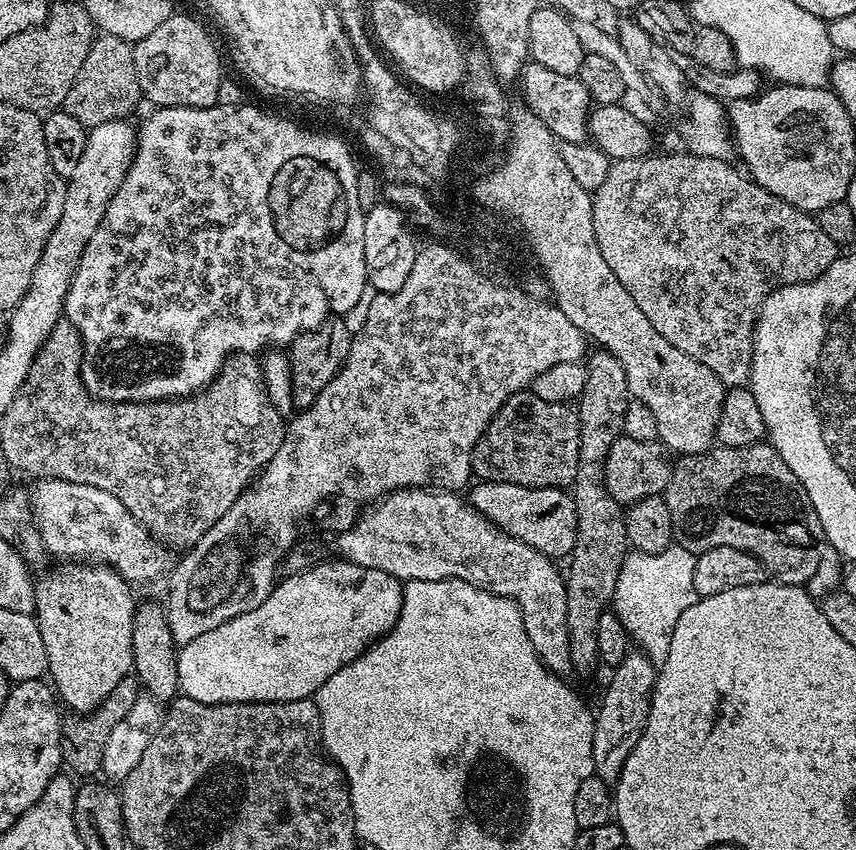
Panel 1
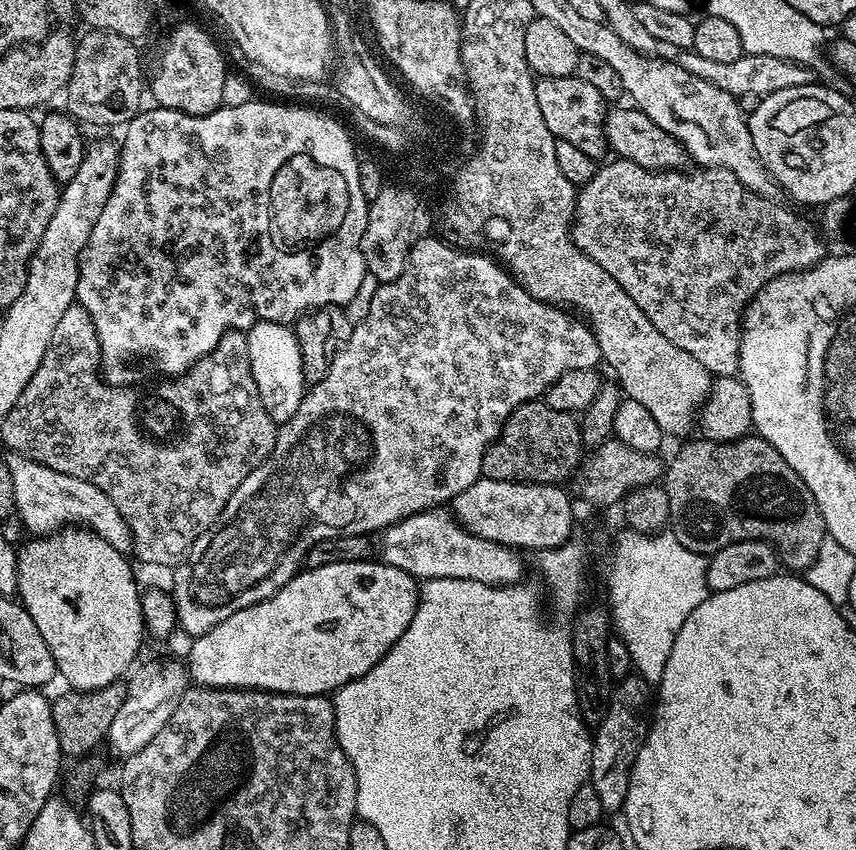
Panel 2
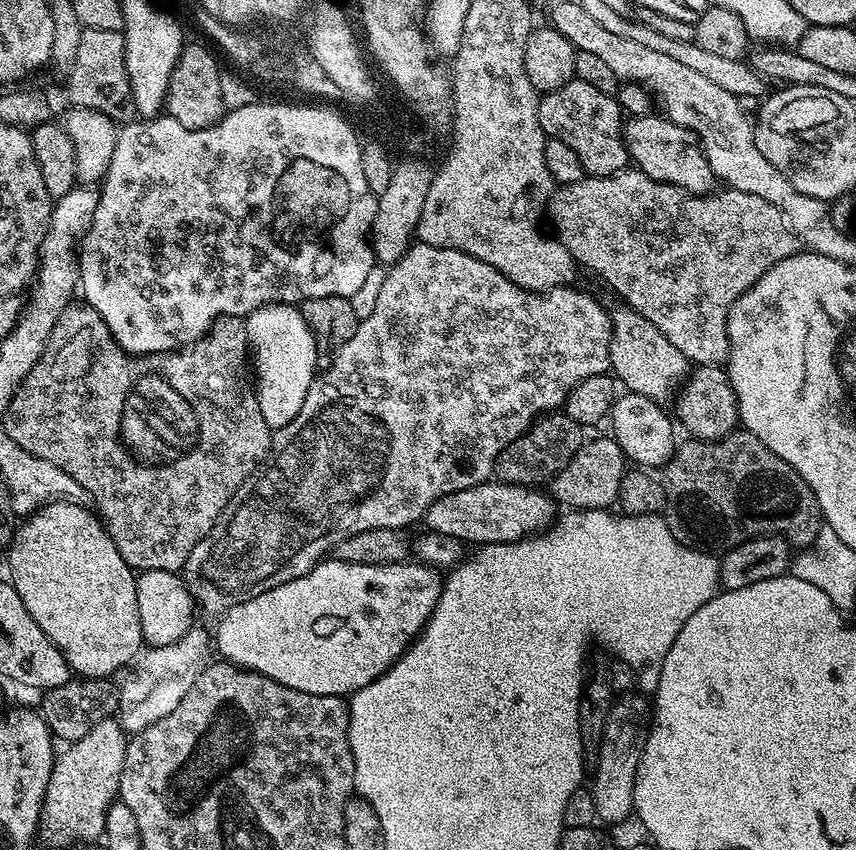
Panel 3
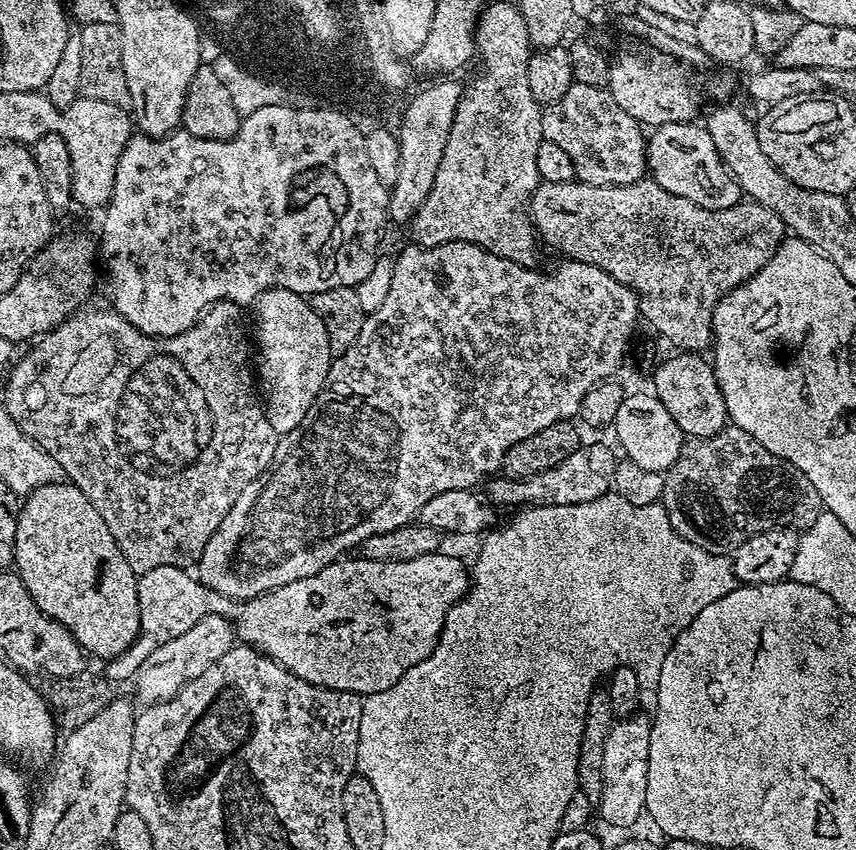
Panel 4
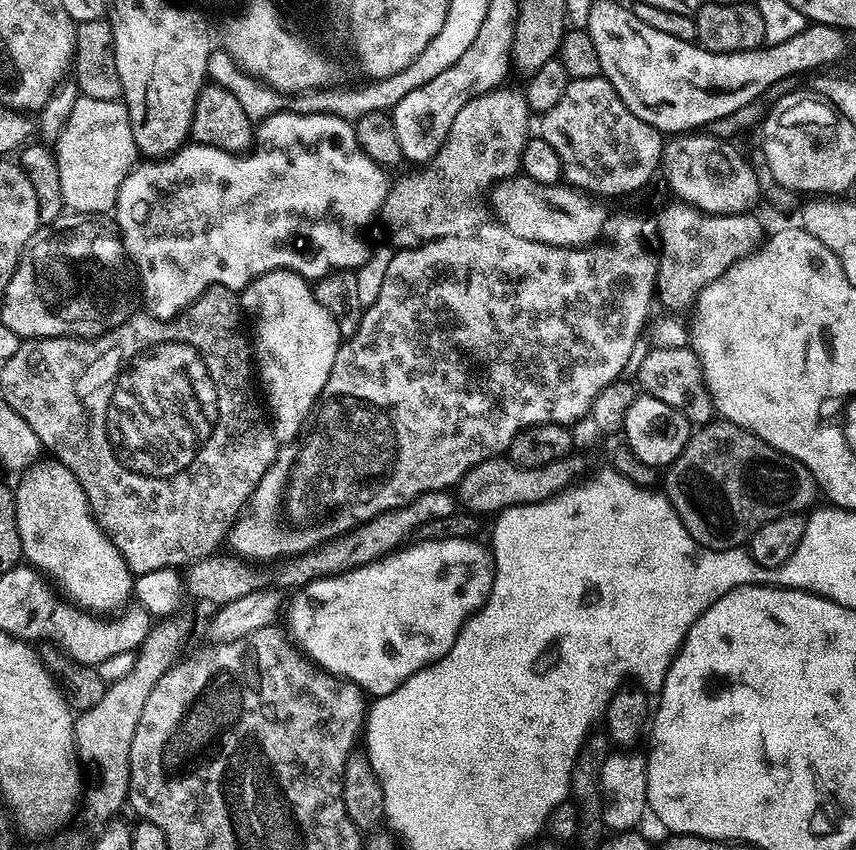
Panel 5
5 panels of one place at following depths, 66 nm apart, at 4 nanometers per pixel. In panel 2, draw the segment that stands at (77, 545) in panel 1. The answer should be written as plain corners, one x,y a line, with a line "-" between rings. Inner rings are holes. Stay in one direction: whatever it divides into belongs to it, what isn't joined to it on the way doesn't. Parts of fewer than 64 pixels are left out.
8,452
7,457
10,479
14,482
15,515
20,516
33,537
51,536
65,526
83,526
110,542
114,550
125,554
132,552
132,532
122,514
118,514
118,506
114,506
98,486
70,474
50,470
50,466
42,466
42,462
34,462
17,452

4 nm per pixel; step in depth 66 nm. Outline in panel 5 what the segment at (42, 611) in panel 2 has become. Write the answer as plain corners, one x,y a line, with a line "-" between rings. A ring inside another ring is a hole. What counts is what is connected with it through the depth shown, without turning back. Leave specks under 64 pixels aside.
46,458
33,464
19,477
19,480
20,485
15,485
14,491
18,538
23,559
37,573
47,577
53,585
56,583
65,592
63,595
77,609
88,614
112,612
115,608
123,609
134,592
134,573
126,566
114,542
110,542
110,538
100,529
100,523
96,521
96,515
92,512
90,502
86,498
86,490
82,490
78,478
74,478
71,470
59,460

